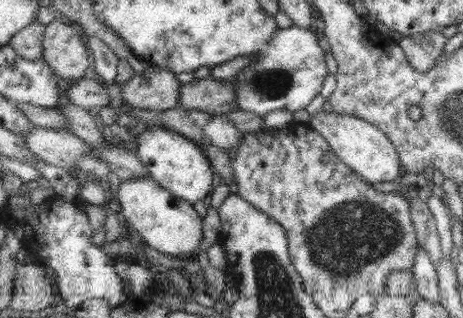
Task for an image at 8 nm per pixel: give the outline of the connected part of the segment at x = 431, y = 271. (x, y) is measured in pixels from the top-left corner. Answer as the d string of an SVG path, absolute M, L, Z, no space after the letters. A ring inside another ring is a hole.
M418 246L414 266L410 269L414 276L414 290L421 298L437 302L440 295L438 295L435 266L431 263L428 254L423 248Z

